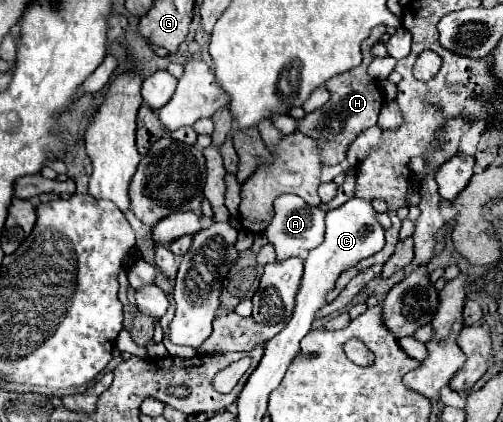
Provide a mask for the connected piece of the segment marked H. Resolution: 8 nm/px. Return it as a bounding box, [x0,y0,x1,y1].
[297,27,385,165]

